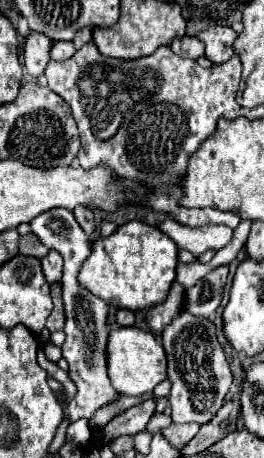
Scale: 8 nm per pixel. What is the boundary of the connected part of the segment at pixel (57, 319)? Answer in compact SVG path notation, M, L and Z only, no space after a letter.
M61 282L51 286L51 296L53 296L53 312L47 318L47 328L49 332L57 332L63 330L65 326L65 310L63 310L63 298L61 298Z

